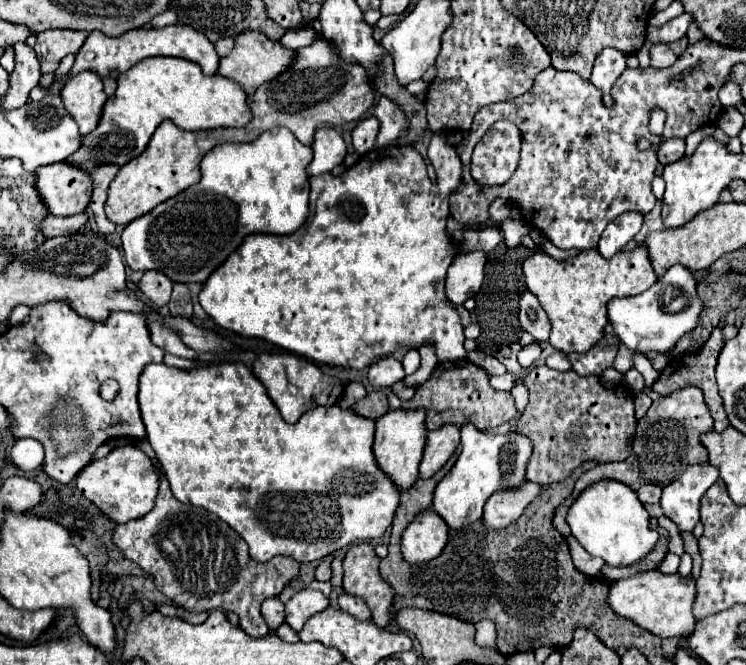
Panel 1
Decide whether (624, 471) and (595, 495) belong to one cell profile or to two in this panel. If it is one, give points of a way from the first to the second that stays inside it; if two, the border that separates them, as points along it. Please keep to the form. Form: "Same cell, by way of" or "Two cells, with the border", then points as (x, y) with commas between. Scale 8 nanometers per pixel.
Two cells, with the border (571, 508), (572, 504), (578, 499), (578, 496), (586, 491), (586, 488), (593, 486), (600, 480), (617, 480), (629, 486), (632, 490), (637, 491)

